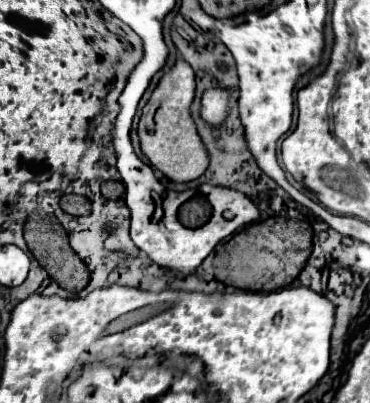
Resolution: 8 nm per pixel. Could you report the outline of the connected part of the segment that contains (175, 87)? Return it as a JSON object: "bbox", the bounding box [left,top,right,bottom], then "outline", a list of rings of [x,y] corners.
{"bbox":[139,56,207,182],"outline":[[[177,56],[175,64],[165,72],[155,86],[151,98],[147,100],[145,108],[141,110],[139,118],[139,144],[141,152],[149,158],[149,162],[163,172],[173,182],[191,182],[199,178],[207,164],[207,152],[201,144],[201,138],[197,134],[195,122],[189,114],[189,106],[195,96],[195,74],[189,62],[185,62],[181,56]]]}

